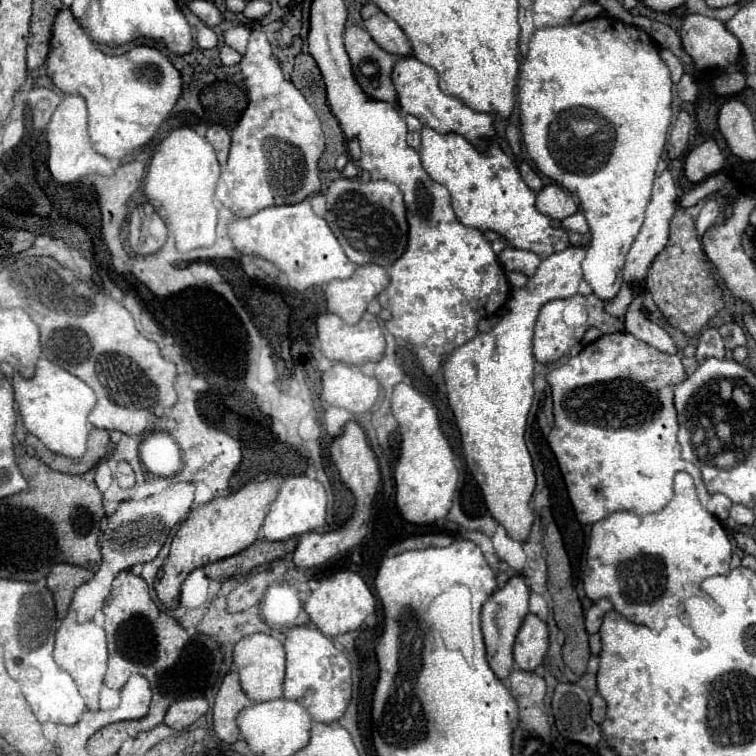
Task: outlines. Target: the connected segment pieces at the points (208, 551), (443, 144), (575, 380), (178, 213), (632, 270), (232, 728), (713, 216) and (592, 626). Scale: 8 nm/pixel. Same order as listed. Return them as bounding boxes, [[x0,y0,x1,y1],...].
[[154,477,279,609],[419,127,569,259],[547,333,731,525],[143,127,221,251],[603,171,677,317],[213,671,251,743],[697,199,719,235],[585,599,613,635]]

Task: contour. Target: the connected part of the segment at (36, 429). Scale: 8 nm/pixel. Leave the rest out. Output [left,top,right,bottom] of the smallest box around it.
[13,359,95,459]

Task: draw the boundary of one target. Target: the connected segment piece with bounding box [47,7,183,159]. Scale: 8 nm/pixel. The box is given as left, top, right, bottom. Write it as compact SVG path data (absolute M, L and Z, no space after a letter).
M63 7L53 21L51 39L49 39L49 57L47 57L47 75L53 79L55 87L63 93L77 93L87 101L89 109L89 137L97 153L109 157L109 159L121 159L123 155L147 145L153 135L157 133L159 125L165 121L165 117L175 107L179 95L181 95L181 73L175 69L175 65L169 61L167 55L163 55L157 47L149 45L137 45L127 53L121 55L107 55L99 49L97 43L91 41L89 29L81 25L81 21L73 15L69 7Z

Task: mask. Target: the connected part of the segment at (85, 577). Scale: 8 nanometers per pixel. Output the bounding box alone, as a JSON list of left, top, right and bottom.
[47,563,91,619]

